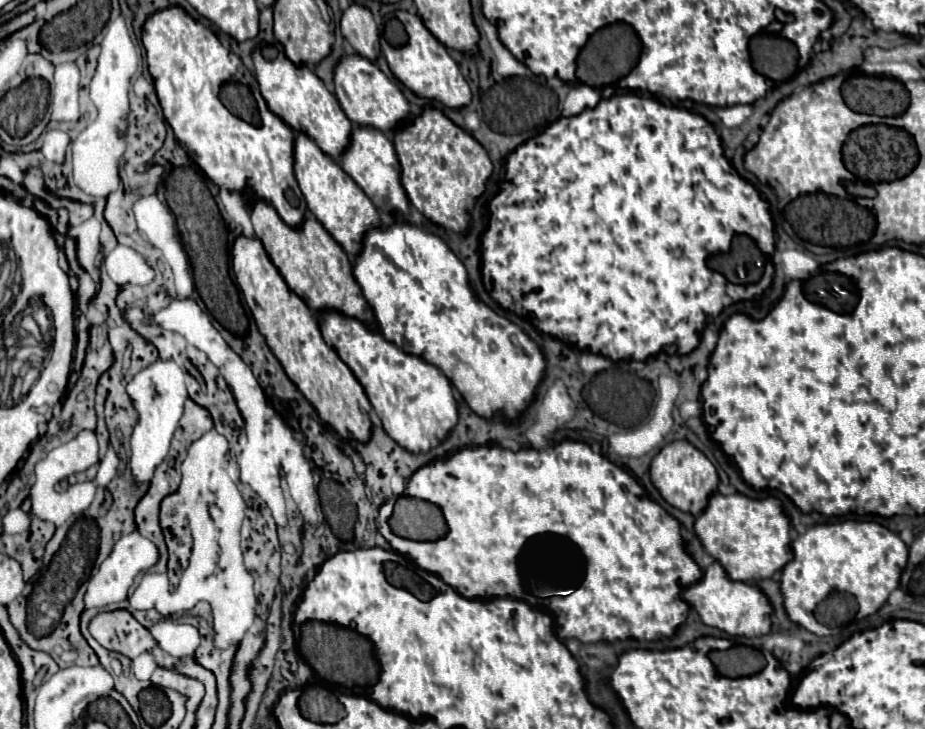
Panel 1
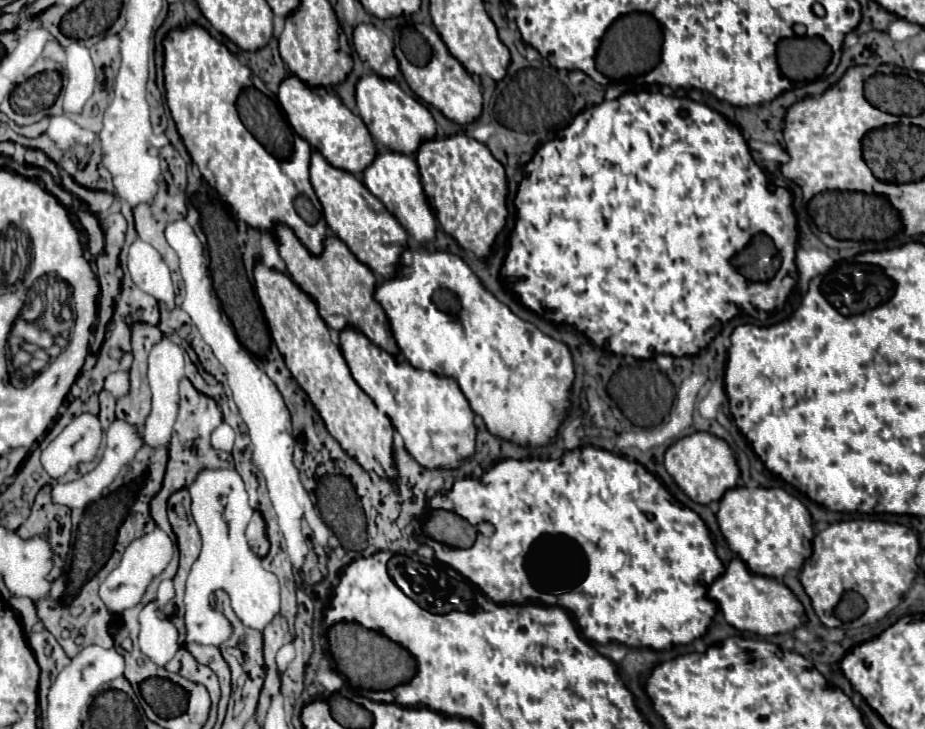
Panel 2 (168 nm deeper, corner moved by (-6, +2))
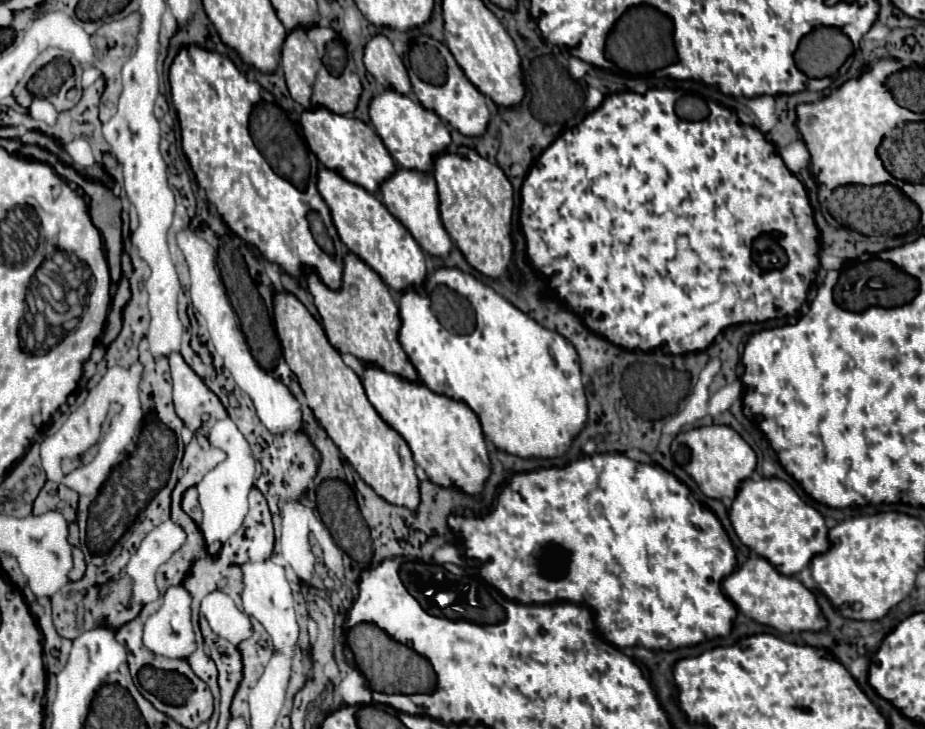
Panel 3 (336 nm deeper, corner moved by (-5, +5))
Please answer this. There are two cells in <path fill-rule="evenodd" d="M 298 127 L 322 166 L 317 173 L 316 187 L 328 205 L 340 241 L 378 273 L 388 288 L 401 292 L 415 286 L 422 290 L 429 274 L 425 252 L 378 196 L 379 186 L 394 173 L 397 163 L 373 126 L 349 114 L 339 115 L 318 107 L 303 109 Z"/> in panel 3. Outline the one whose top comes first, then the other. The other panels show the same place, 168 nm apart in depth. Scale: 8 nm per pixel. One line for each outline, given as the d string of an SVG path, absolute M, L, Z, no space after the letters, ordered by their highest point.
M318 107L303 109L298 127L301 128L309 150L315 154L323 168L336 171L350 183L360 185L370 193L378 194L379 186L397 168L394 158L369 122Z
M320 167L317 174L316 187L328 205L340 241L349 252L360 257L378 273L388 288L401 292L407 287L415 286L422 290L429 274L424 259L425 252L406 227L386 209L378 194L350 183L332 169Z

